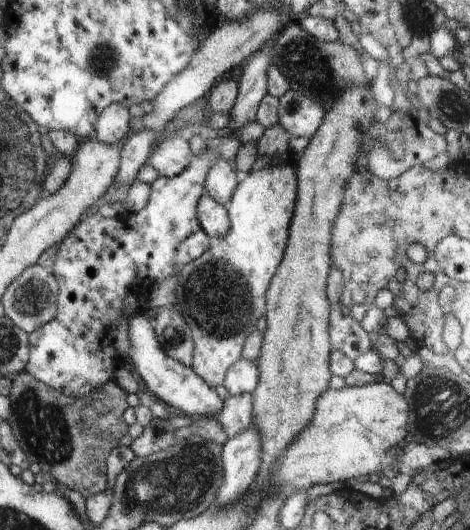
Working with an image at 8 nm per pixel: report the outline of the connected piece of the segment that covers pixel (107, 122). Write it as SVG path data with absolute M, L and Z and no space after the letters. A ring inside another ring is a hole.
M112 103L99 115L93 137L104 144L115 146L128 135L132 120L128 107Z

